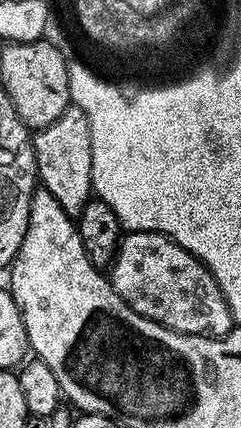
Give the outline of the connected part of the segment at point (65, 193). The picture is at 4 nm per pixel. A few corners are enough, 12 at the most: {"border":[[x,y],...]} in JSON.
{"border":[[70,105],[31,136],[39,182],[66,209],[92,190],[86,113]]}

